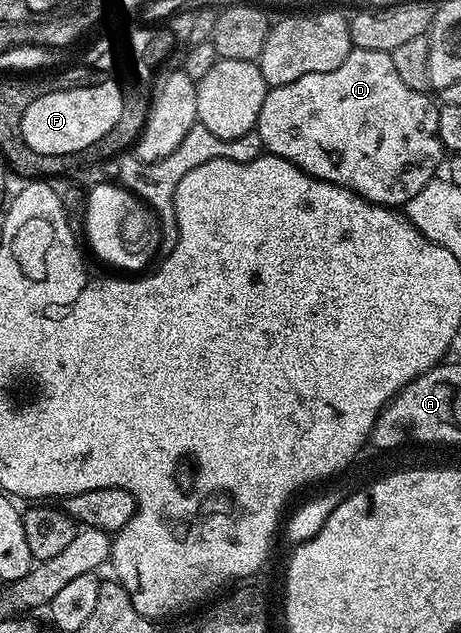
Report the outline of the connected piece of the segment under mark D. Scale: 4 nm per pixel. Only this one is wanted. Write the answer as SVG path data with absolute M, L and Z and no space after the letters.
M353 48L346 56L346 60L334 72L310 72L310 76L302 76L290 84L271 87L268 95L262 100L262 112L256 121L255 133L260 134L259 145L265 146L267 153L273 158L285 158L293 166L299 166L305 173L311 174L313 178L322 182L333 182L336 186L343 186L346 190L353 190L355 194L373 206L386 206L389 208L407 207L408 201L422 188L426 188L437 177L436 170L444 156L443 142L440 139L438 130L438 116L440 115L439 105L429 96L429 98L418 92L416 89L407 86L404 78L400 75L400 70L396 67L397 59L391 53L378 50L362 50Z

